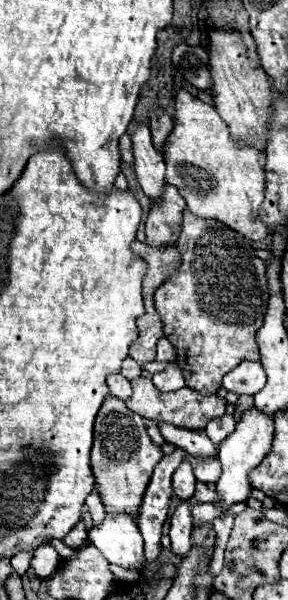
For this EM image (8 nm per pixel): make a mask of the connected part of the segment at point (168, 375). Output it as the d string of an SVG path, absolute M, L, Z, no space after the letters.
M170 361L164 371L154 373L152 375L152 383L156 385L158 391L176 391L176 389L180 389L180 387L186 385L182 369L174 361Z

